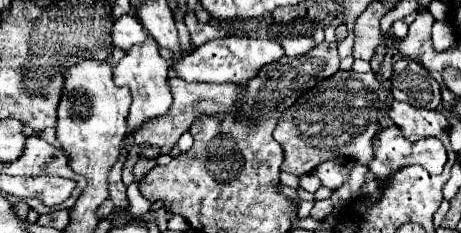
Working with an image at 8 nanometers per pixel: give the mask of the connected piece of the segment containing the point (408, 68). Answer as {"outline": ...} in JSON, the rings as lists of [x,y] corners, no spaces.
{"outline":[[[400,58],[392,72],[392,94],[396,100],[416,104],[416,108],[436,110],[442,104],[440,86],[424,66],[414,60]]]}

